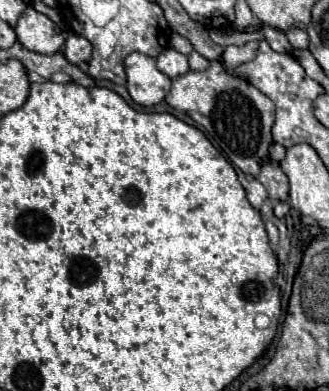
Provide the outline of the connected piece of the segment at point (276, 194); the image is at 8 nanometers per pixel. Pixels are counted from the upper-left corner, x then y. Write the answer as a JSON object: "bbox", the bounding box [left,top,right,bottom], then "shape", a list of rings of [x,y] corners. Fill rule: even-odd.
{"bbox":[257,161,289,201],"shape":[[[267,161],[263,167],[261,167],[261,173],[257,177],[271,199],[277,199],[277,201],[287,201],[289,197],[289,179],[287,175],[281,171],[279,163],[277,161]]]}

